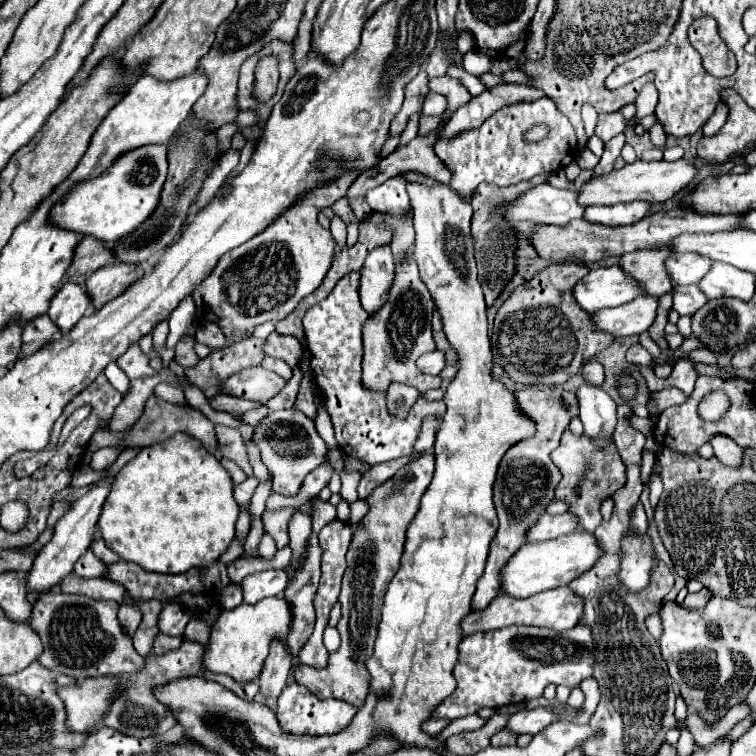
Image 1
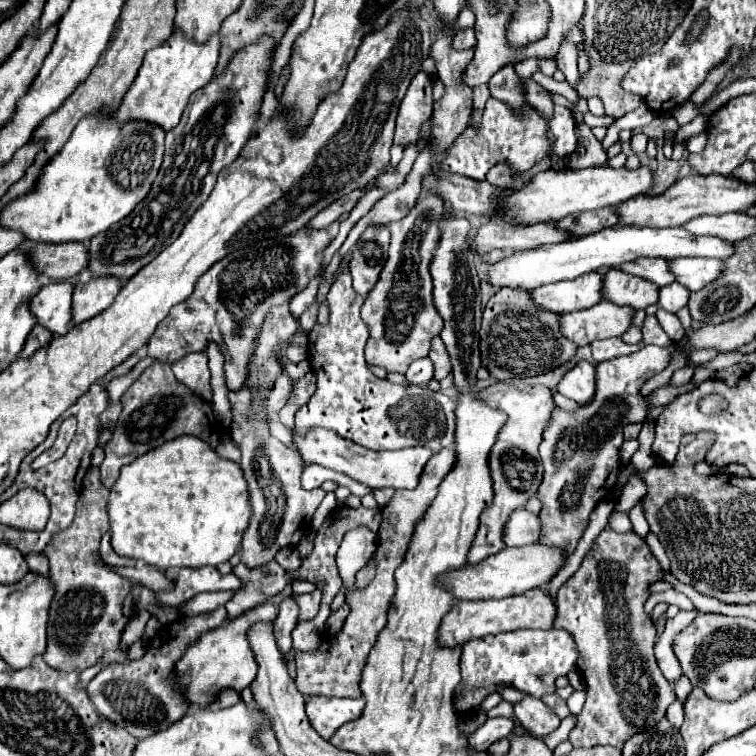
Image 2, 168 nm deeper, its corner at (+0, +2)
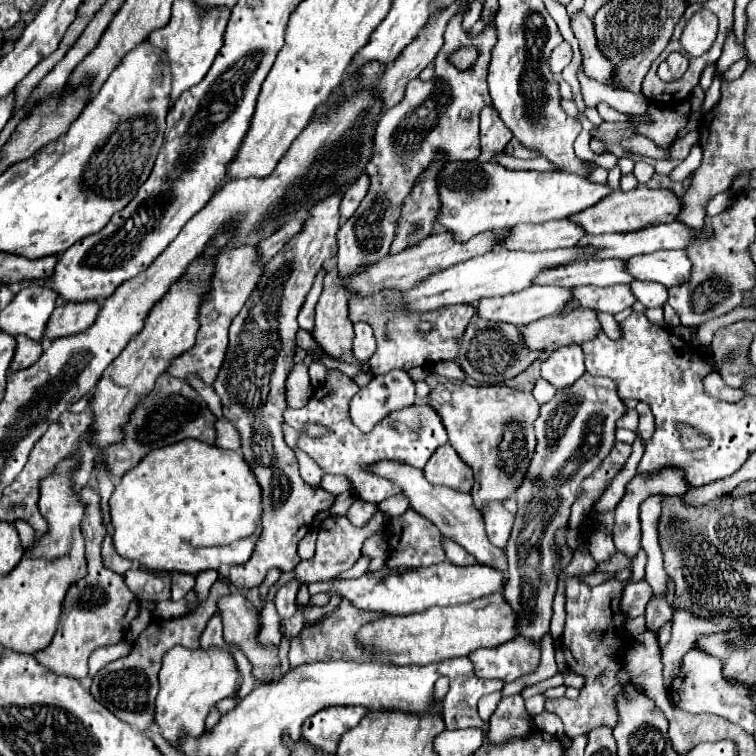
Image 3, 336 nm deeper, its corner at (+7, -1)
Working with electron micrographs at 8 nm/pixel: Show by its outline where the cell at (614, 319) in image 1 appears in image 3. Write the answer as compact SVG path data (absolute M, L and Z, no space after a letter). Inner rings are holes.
M579 307L567 315L543 317L543 321L533 321L521 327L523 345L531 351L555 351L561 345L573 345L593 339L601 325L597 313Z

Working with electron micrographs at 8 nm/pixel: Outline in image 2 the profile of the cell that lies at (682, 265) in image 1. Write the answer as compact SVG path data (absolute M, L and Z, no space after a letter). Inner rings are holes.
M640 258L634 262L626 262L620 268L640 278L646 278L658 286L668 286L676 280L674 274L670 274L670 260L666 258Z

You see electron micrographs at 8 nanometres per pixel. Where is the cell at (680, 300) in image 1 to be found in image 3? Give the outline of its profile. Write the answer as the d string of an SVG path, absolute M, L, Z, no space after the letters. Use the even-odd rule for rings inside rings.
M631 281L631 291L645 307L663 307L667 301L667 289L653 281Z

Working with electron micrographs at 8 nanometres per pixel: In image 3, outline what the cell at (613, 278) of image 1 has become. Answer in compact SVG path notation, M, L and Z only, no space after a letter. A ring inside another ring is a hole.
M531 285L519 293L487 297L479 301L479 305L475 307L475 315L493 323L511 323L523 327L547 315L561 313L569 299L573 299L571 289Z

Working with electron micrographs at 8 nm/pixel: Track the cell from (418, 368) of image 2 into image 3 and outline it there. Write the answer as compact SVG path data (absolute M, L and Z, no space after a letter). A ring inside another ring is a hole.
M393 369L383 375L375 375L359 393L351 399L349 415L355 427L371 431L387 413L405 409L415 403L413 379L403 369Z

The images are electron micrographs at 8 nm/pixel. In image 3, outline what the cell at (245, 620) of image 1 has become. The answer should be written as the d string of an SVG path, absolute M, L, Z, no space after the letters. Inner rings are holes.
M173 647L163 657L163 667L159 671L159 695L155 707L155 725L159 725L161 735L179 747L183 737L199 737L205 727L205 717L209 711L225 697L233 695L239 683L239 671L235 659L225 649L197 649L189 651L185 647Z

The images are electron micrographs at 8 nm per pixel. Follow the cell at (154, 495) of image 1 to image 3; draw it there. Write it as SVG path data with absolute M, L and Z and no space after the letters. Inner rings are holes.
M195 439L159 447L127 471L111 495L113 541L119 555L139 561L151 571L177 571L197 575L207 569L223 569L249 561L255 541L249 539L261 525L263 501L259 481L237 451L207 445Z

